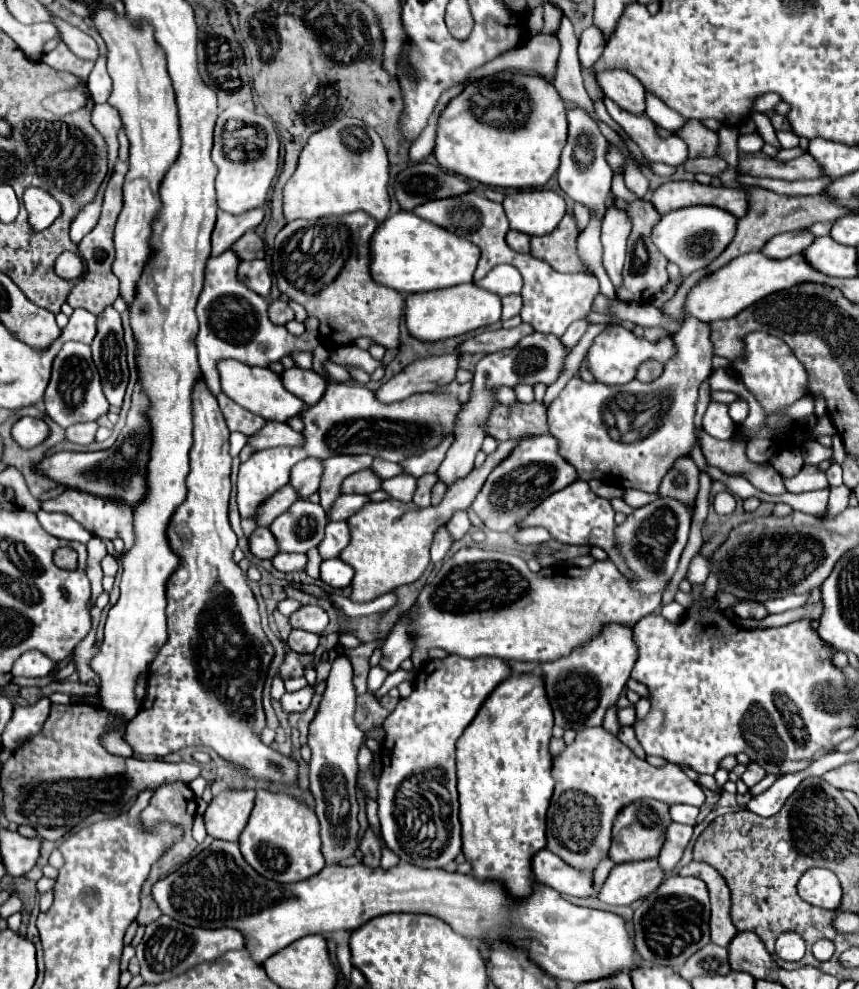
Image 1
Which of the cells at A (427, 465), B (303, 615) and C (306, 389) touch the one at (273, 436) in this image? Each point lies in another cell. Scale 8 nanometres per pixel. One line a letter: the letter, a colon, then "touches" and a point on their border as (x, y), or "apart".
A: apart
B: apart
C: apart

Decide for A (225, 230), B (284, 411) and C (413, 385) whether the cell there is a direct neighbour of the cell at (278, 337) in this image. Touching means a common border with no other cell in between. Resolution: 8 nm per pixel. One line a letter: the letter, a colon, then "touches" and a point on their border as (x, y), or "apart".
A: touches (221, 252)
B: touches (237, 361)
C: apart

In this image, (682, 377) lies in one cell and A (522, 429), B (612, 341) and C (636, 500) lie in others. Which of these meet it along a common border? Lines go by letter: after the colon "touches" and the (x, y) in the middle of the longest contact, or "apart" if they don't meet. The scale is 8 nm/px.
A: touches (547, 419)
B: touches (615, 384)
C: touches (641, 490)

